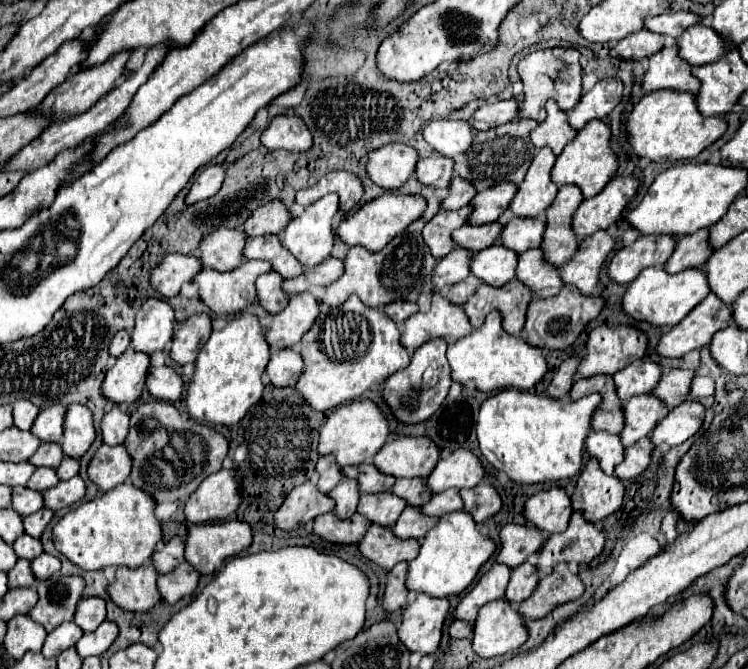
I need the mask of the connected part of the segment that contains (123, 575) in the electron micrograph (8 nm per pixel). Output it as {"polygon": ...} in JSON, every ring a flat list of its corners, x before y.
{"polygon":[[148,563,138,569,120,567,116,583,108,587,112,601,128,611,150,611,158,605,162,597,156,587,158,571,152,565,154,563]]}

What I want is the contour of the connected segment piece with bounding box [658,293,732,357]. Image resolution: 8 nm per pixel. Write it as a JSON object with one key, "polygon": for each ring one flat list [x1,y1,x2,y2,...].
{"polygon":[[710,293,684,321,662,335,658,353,666,357,682,357,692,349,708,345,716,331,728,327,732,321,732,309,718,295]]}

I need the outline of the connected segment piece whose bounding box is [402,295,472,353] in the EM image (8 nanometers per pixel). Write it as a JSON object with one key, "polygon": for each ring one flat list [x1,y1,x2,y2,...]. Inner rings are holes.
{"polygon":[[434,295,432,297,432,307,428,313,414,313,406,323,404,323,404,331,402,331,402,345,412,353,418,347,422,347,426,341,442,337,442,339,460,339,464,335,468,335,472,331,472,325,468,321,468,315,464,313,464,309,460,305,452,305,446,297]]}

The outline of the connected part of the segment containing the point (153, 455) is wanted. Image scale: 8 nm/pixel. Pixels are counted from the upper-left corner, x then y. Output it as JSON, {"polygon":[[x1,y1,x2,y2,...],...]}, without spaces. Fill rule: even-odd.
{"polygon":[[168,401,140,405,132,413,132,425,124,445,134,459,132,483,152,493,158,503,182,501,192,495,208,475,222,469,222,461,228,455,228,441,222,433,192,421]]}

